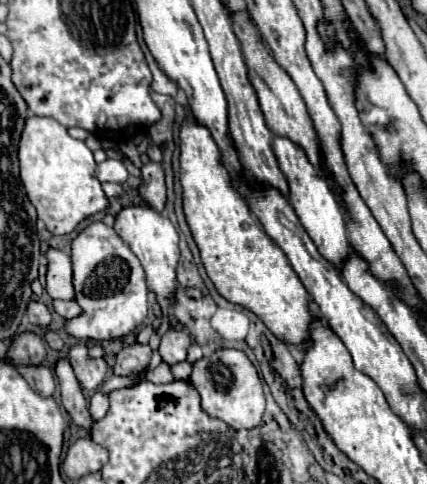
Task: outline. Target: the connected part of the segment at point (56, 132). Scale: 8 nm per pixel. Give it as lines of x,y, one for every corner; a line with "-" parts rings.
32,115
26,119
24,131
20,137
20,145
18,145
18,159
20,159
20,179
24,183
26,195
38,211
38,219
42,219
46,223
46,229
50,233
54,233
54,235
72,233
80,221
84,221
86,217
108,207
108,199
102,191
102,185
94,177
96,161
92,157
92,151
86,147
84,141
70,137
68,129
60,123
56,123
54,119
38,117
38,115

